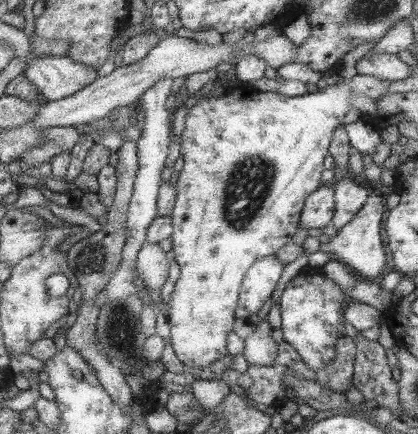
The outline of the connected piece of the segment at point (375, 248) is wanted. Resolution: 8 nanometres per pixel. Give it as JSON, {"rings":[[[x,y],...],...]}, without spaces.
{"rings":[[[369,195],[363,207],[355,213],[355,217],[341,229],[337,229],[337,235],[331,237],[327,243],[319,245],[319,251],[327,253],[333,261],[339,261],[347,265],[353,273],[359,273],[367,281],[379,279],[379,275],[385,273],[387,261],[385,261],[385,249],[381,241],[381,217],[383,217],[383,197]]]}

